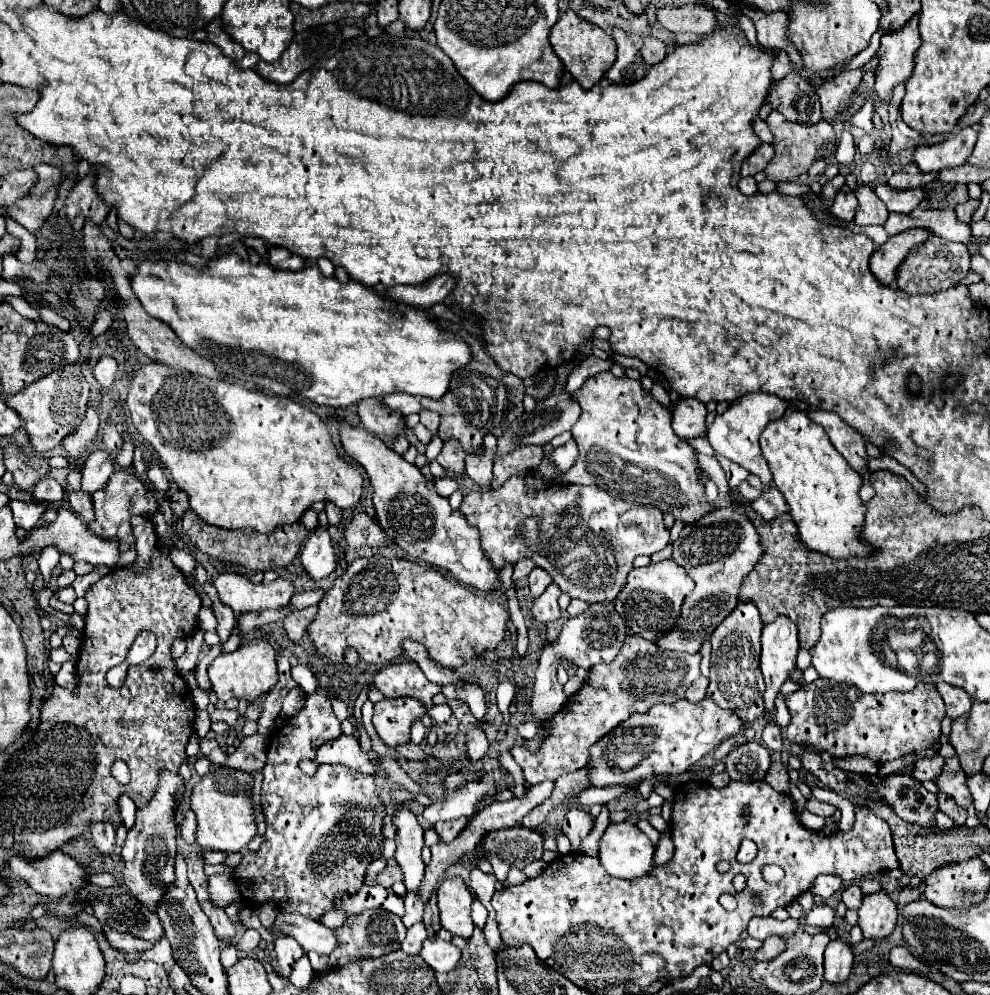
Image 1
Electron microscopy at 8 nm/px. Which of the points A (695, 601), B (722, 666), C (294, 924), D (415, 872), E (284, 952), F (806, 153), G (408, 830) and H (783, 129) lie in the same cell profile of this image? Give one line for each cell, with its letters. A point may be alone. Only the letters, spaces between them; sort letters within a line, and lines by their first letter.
A
B
C
D G
E
F H

